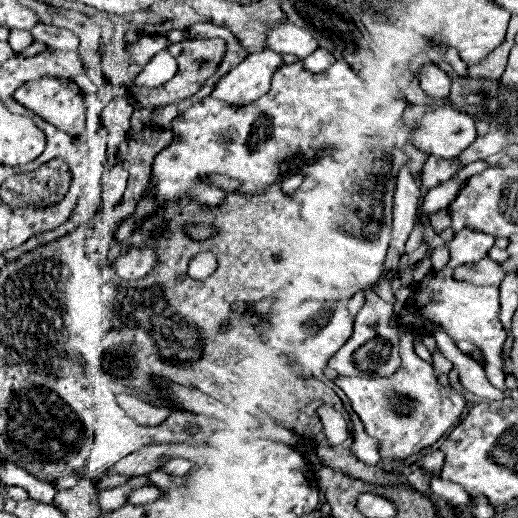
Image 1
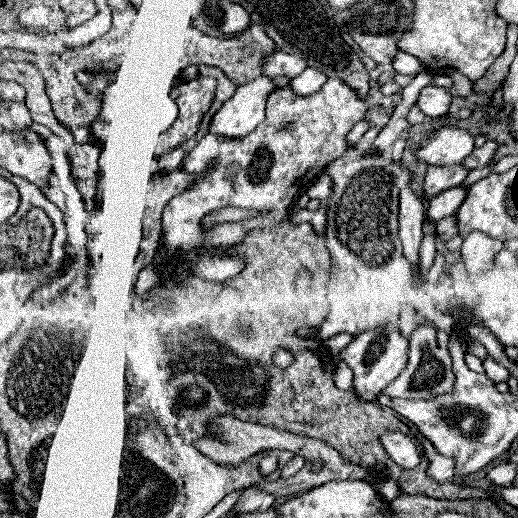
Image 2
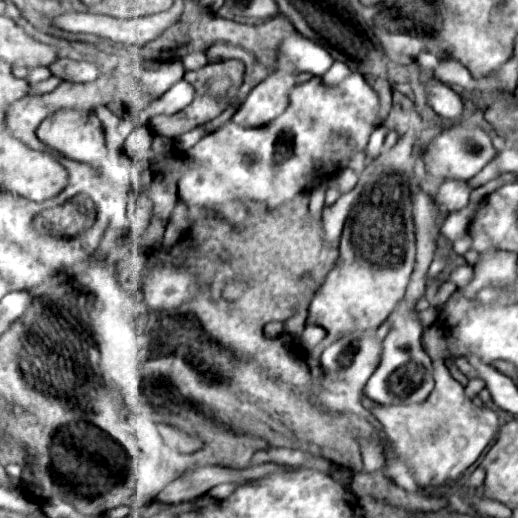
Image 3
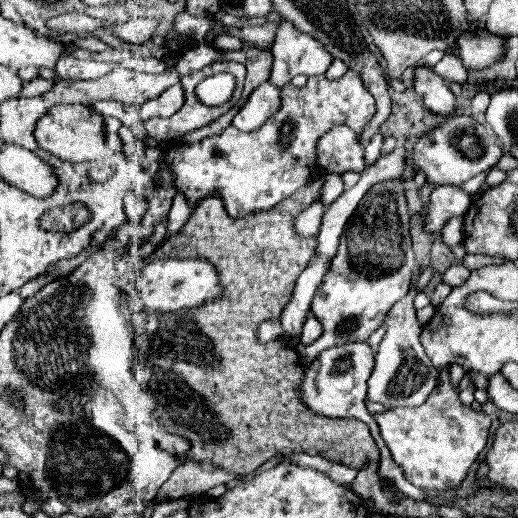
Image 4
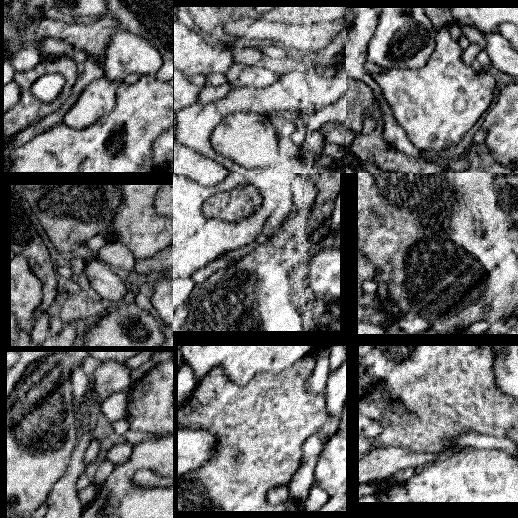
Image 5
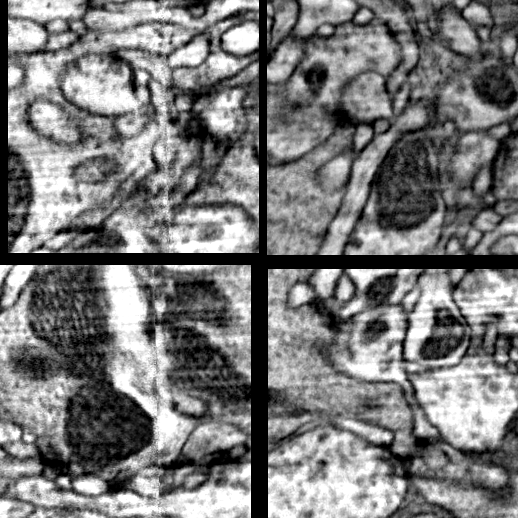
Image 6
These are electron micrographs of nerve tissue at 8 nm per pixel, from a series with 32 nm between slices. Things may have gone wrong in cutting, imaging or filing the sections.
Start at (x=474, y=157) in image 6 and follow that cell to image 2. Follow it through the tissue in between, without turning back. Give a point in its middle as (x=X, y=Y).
(x=439, y=178)

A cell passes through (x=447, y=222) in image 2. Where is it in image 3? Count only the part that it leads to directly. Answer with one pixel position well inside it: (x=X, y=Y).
(x=462, y=246)

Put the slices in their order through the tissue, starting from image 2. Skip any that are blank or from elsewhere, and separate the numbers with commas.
2, 1, 3, 5, 4, 6

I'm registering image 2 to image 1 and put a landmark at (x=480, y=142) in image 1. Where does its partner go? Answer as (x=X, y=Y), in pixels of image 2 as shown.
(x=479, y=150)

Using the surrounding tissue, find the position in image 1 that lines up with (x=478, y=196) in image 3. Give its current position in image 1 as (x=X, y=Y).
(x=458, y=177)

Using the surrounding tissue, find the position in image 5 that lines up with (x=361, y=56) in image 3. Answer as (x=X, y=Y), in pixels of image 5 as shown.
(x=27, y=241)

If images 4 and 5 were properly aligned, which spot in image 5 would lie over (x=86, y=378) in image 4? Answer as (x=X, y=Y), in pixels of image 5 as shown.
(x=443, y=194)

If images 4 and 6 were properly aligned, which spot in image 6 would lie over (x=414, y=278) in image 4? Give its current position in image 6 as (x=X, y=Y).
(x=446, y=224)

